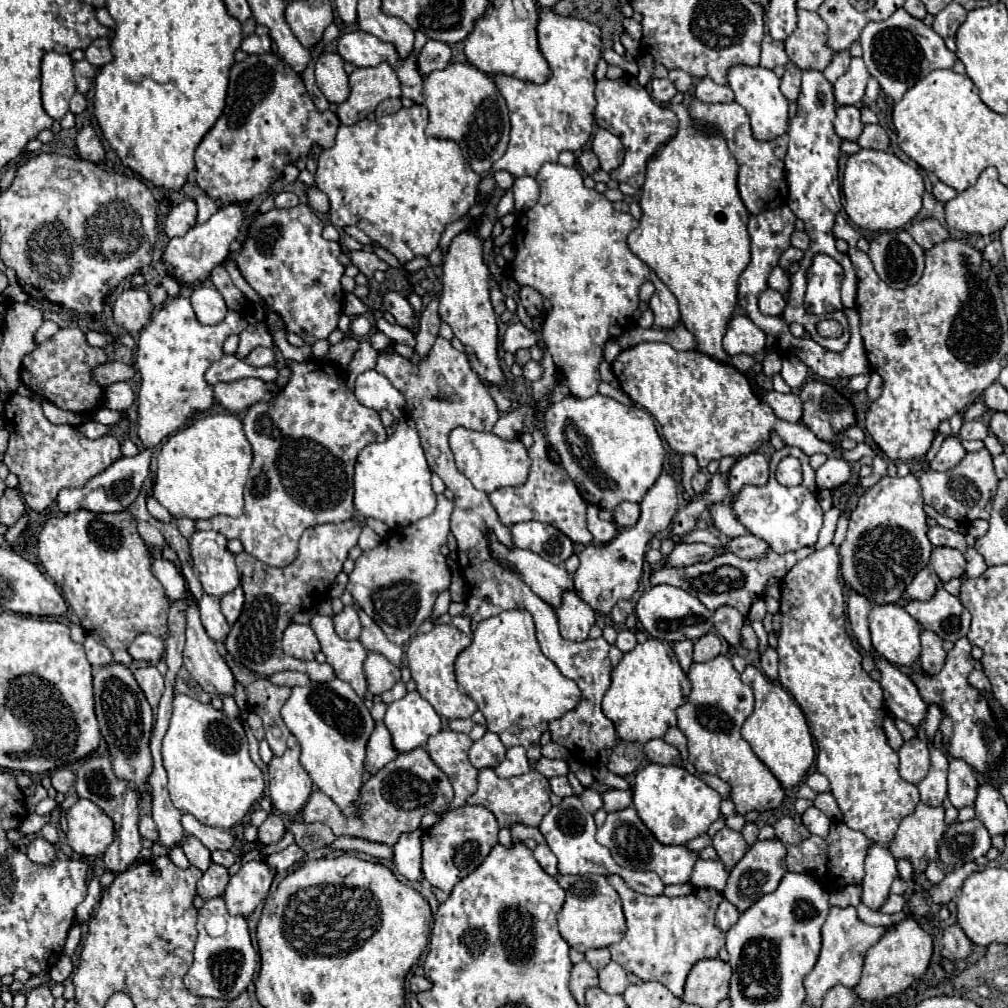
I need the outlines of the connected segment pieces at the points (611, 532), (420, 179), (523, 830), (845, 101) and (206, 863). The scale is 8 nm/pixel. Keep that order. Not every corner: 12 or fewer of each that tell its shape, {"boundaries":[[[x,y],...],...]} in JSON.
{"boundaries":[[[588,507],[588,529],[594,543],[608,543],[618,533],[612,521],[598,519]],[[424,105],[340,125],[332,225],[428,257],[482,175]],[[524,823],[512,825],[512,839],[526,841],[528,837],[536,843],[544,843],[542,833]],[[852,57],[834,83],[836,105],[862,105],[870,73]],[[196,837],[182,843],[188,861],[206,871],[212,863],[208,851]]]}

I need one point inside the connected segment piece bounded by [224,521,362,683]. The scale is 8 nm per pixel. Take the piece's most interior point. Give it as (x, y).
(273, 595)

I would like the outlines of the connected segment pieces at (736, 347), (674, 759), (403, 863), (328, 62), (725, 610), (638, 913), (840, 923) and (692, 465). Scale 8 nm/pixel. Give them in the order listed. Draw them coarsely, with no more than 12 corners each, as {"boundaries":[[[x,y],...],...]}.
{"boundaries":[[[746,315],[730,319],[724,349],[728,355],[754,355],[766,333]],[[662,739],[644,745],[650,763],[680,765],[680,753]],[[422,829],[400,835],[394,863],[400,875],[420,881]],[[322,53],[316,85],[330,103],[346,101],[350,87],[338,53]],[[734,607],[714,611],[714,627],[732,647],[740,645],[744,617]],[[612,875],[628,931],[612,961],[682,997],[716,959],[722,895],[648,897]],[[832,907],[822,951],[804,977],[820,1007],[834,985],[860,981],[868,947],[886,927],[866,925],[856,907]],[[684,455],[682,469],[682,487],[694,495],[690,487],[692,475],[698,471],[696,459]]]}

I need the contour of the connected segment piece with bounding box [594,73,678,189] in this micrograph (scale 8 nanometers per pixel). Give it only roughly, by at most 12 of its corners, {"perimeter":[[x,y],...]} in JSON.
{"perimeter":[[630,73],[596,83],[598,127],[624,145],[610,173],[640,189],[678,117]]}

